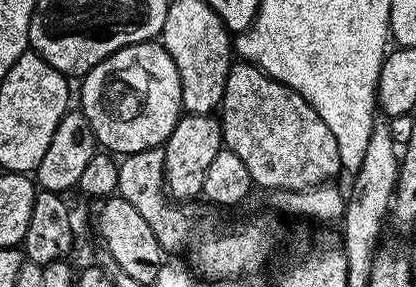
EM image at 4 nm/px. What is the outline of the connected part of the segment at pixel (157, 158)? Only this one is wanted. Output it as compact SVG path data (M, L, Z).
M153 147L140 153L132 153L125 156L118 164L120 181L117 194L128 200L144 221L156 233L156 241L160 241L163 252L182 251L190 243L194 235L194 206L190 201L172 201L164 186L166 174L164 173L164 150L162 147Z

